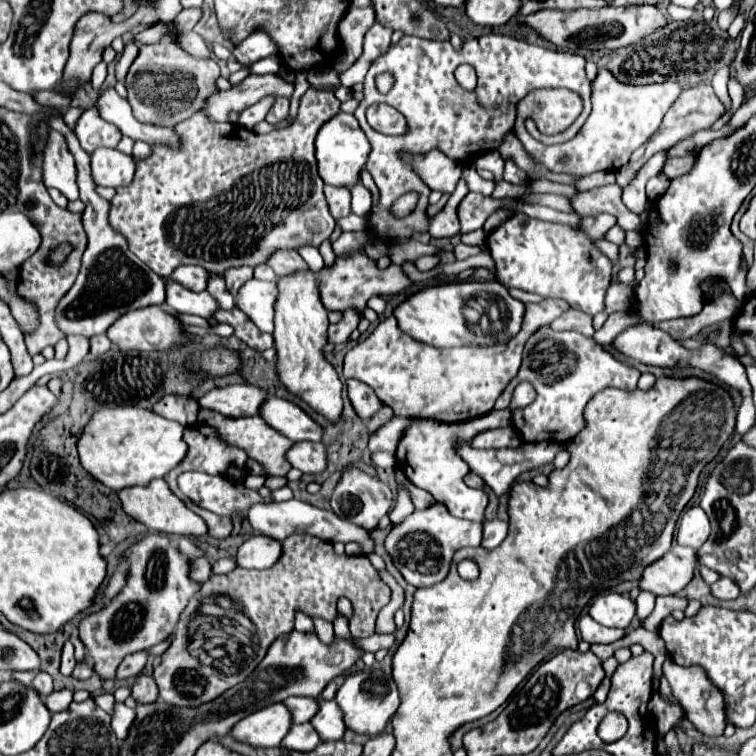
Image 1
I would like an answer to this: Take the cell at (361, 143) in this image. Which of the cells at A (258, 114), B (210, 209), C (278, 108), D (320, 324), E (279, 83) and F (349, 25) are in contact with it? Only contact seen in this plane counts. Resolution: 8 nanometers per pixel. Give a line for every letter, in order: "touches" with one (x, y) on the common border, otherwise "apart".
A: apart
B: touches (314, 148)
C: apart
D: apart
E: apart
F: apart

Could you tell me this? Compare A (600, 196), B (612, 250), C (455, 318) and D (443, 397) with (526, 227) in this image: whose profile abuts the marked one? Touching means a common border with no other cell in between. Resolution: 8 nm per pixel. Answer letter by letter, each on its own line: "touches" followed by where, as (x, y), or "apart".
A: touches (590, 215)
B: touches (603, 252)
C: touches (501, 283)
D: touches (560, 298)

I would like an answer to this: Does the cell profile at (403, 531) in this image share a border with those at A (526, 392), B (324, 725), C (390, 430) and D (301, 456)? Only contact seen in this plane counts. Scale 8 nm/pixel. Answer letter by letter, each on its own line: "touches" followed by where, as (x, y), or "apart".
A: touches (455, 515)
B: apart
C: apart
D: apart

